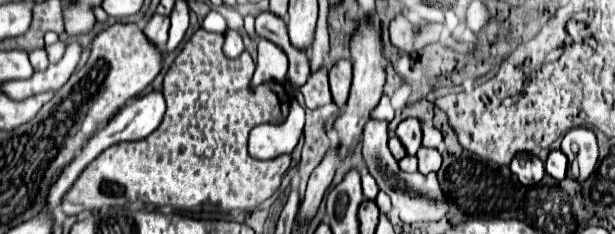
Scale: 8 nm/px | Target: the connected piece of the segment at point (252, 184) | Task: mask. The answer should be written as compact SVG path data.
M198 29L182 53L172 63L170 71L162 83L162 93L166 101L166 115L162 125L154 135L144 141L116 143L104 149L76 179L62 199L62 211L66 215L78 215L82 211L100 209L104 205L124 205L124 201L142 201L152 205L172 205L176 209L192 211L198 205L206 203L206 211L230 211L240 209L248 211L258 207L264 199L280 187L280 181L290 165L290 155L276 157L272 161L260 161L248 155L248 133L260 123L284 123L288 109L286 99L290 99L284 87L276 83L264 83L252 87L254 61L247 51L238 59L228 59L222 53L224 33L208 33Z

